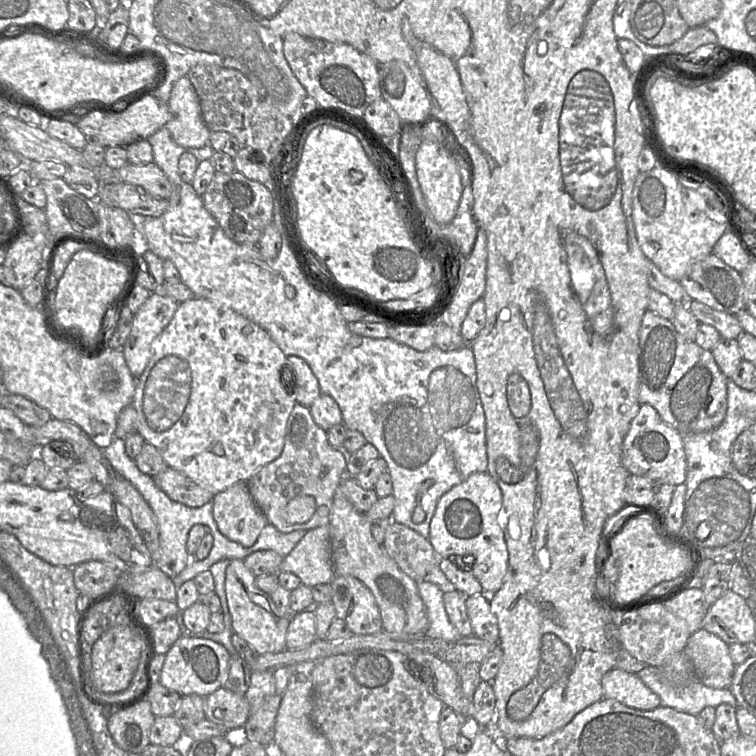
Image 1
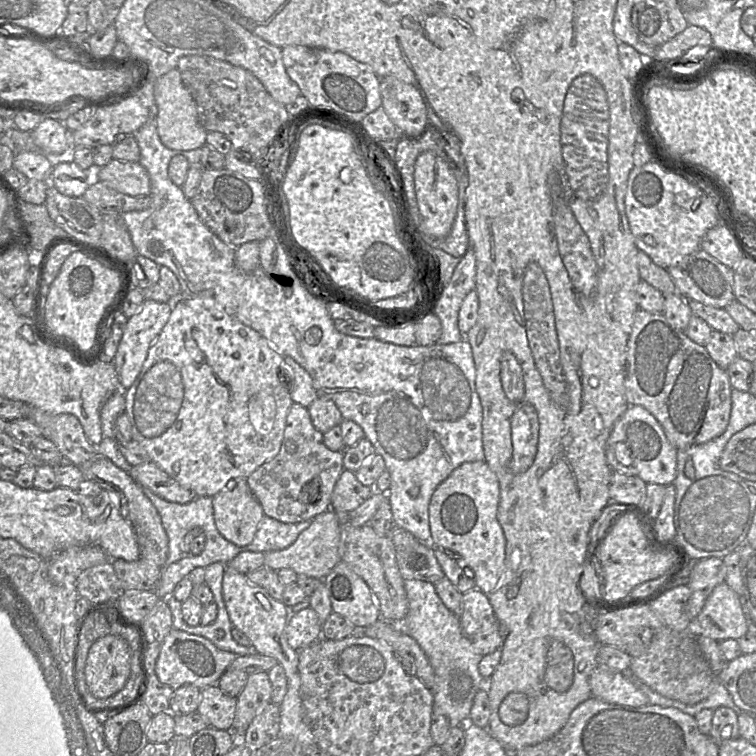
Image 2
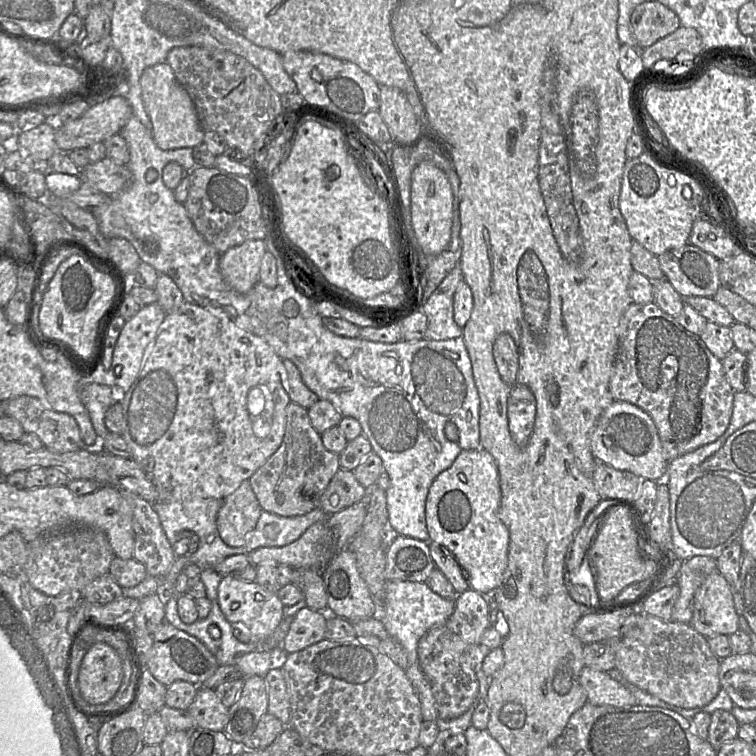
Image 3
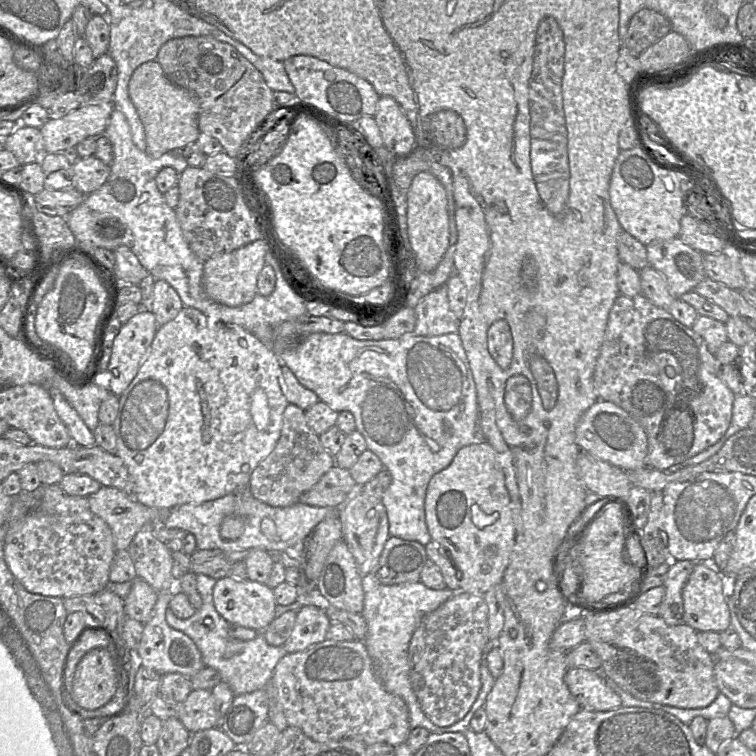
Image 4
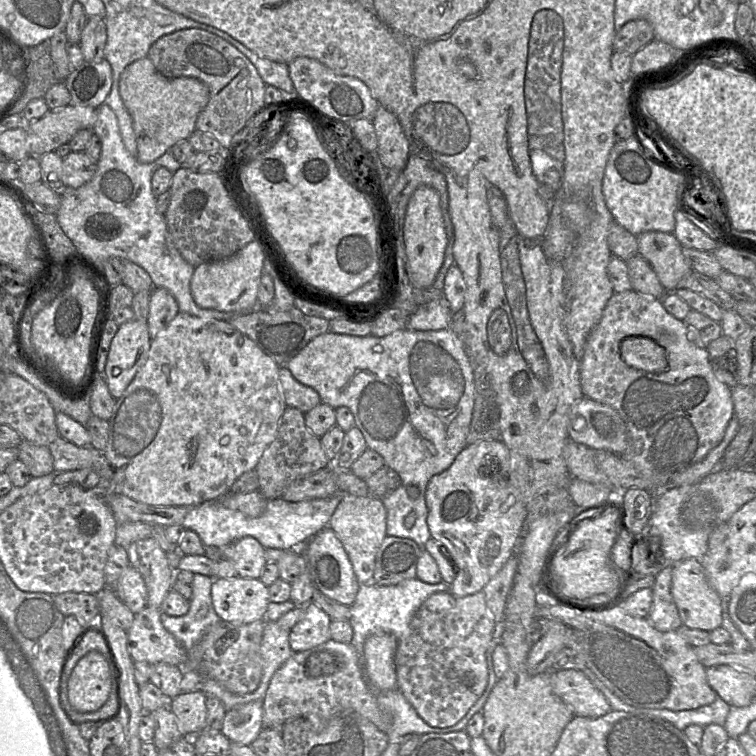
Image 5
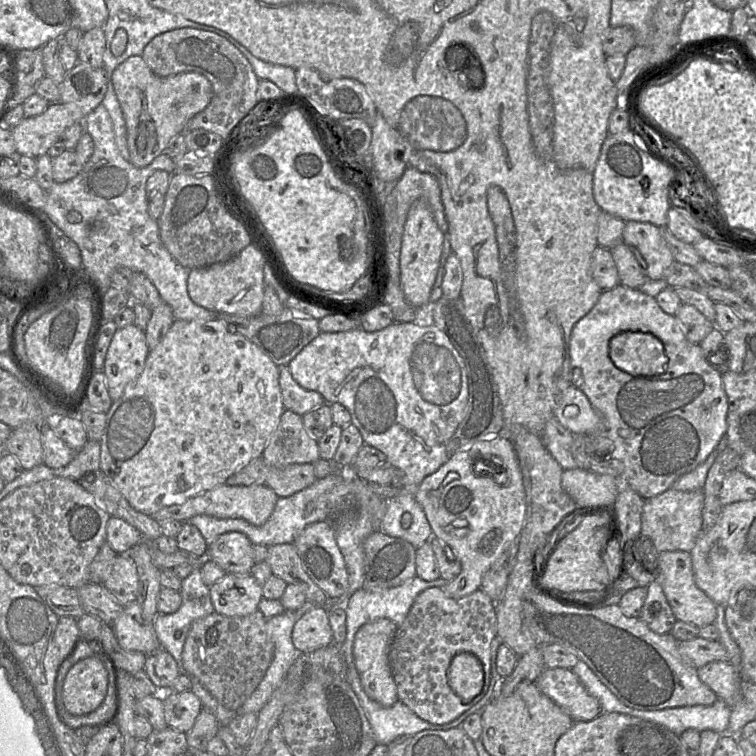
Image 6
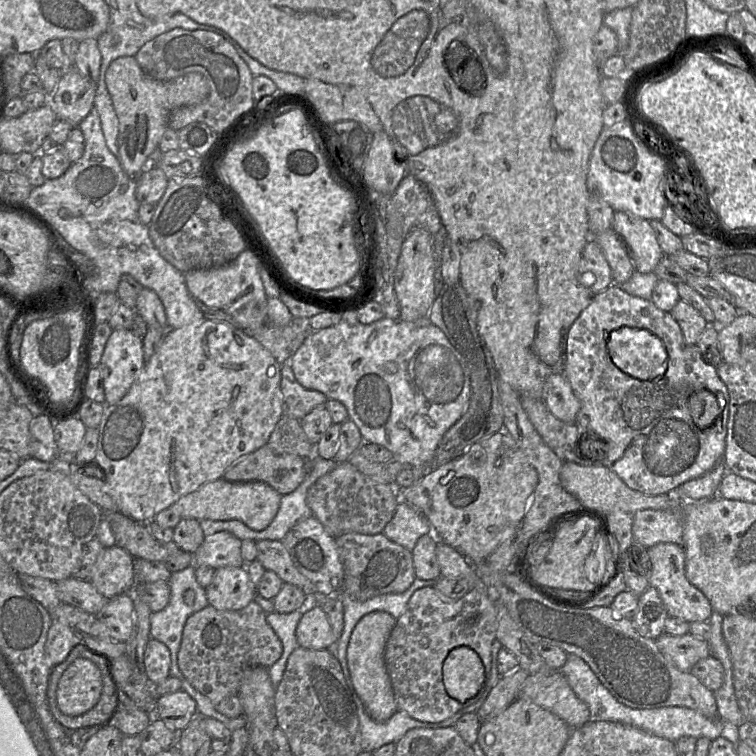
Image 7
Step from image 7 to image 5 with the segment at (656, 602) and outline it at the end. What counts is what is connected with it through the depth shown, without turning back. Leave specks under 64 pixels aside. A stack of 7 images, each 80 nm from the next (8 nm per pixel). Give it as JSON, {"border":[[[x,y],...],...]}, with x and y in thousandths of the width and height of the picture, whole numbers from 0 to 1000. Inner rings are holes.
{"border":[[[882,749],[866,762],[861,776],[862,799],[857,815],[860,825],[874,836],[896,833],[902,823],[888,786],[890,749]]]}

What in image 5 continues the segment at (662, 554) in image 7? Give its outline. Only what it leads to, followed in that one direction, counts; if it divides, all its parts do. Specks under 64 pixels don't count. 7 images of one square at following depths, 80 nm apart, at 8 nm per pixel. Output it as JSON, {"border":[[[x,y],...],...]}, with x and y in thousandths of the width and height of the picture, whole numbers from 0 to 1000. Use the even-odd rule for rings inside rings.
{"border":[[[913,738],[890,747],[888,786],[902,827],[937,836],[955,828],[956,792],[937,771],[933,753],[925,741]]]}

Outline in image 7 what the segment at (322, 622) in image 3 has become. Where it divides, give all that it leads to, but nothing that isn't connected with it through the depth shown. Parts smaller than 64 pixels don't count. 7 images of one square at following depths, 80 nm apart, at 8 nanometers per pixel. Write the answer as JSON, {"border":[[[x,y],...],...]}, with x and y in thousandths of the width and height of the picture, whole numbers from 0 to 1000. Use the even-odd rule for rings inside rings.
{"border":[[[415,802],[399,813],[392,832],[392,844],[397,856],[427,860],[442,853],[448,841],[440,835],[426,804]]]}

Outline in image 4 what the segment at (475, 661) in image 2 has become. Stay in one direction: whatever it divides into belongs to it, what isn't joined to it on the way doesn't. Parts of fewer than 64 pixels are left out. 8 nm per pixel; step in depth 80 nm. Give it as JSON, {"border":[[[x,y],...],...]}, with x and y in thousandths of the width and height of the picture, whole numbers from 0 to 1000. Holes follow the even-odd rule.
{"border":[[[495,761],[480,763],[480,776],[483,788],[481,804],[478,813],[484,820],[487,829],[485,841],[480,849],[493,874],[496,889],[504,898],[511,913],[529,922],[537,930],[544,964],[560,962],[569,970],[615,970],[622,962],[627,943],[634,937],[642,934],[643,923],[653,907],[656,897],[647,888],[644,868],[651,857],[659,854],[659,845],[655,848],[647,847],[639,857],[635,881],[636,911],[620,942],[611,952],[597,960],[578,960],[562,946],[545,911],[542,901],[541,852],[546,837],[556,827],[558,819],[602,788],[602,783],[594,778],[574,780],[566,778],[558,770],[509,774],[496,767]]]}

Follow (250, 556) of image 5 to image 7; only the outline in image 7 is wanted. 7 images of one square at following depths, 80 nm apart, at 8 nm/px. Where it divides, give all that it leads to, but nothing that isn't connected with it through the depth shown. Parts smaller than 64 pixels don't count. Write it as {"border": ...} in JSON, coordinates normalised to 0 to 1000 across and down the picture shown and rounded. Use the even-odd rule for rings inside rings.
{"border":[[[299,702],[271,709],[267,721],[254,733],[254,742],[259,751],[324,750],[325,746],[319,734],[319,714]]]}

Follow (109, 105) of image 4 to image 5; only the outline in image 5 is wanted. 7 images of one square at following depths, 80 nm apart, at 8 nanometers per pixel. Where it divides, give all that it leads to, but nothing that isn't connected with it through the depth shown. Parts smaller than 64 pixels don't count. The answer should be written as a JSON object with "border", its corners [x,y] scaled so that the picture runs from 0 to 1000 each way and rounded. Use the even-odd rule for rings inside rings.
{"border":[[[91,138],[65,146],[57,155],[33,163],[38,206],[54,208],[74,198],[90,189],[104,172],[122,171],[127,157],[127,143]]]}

